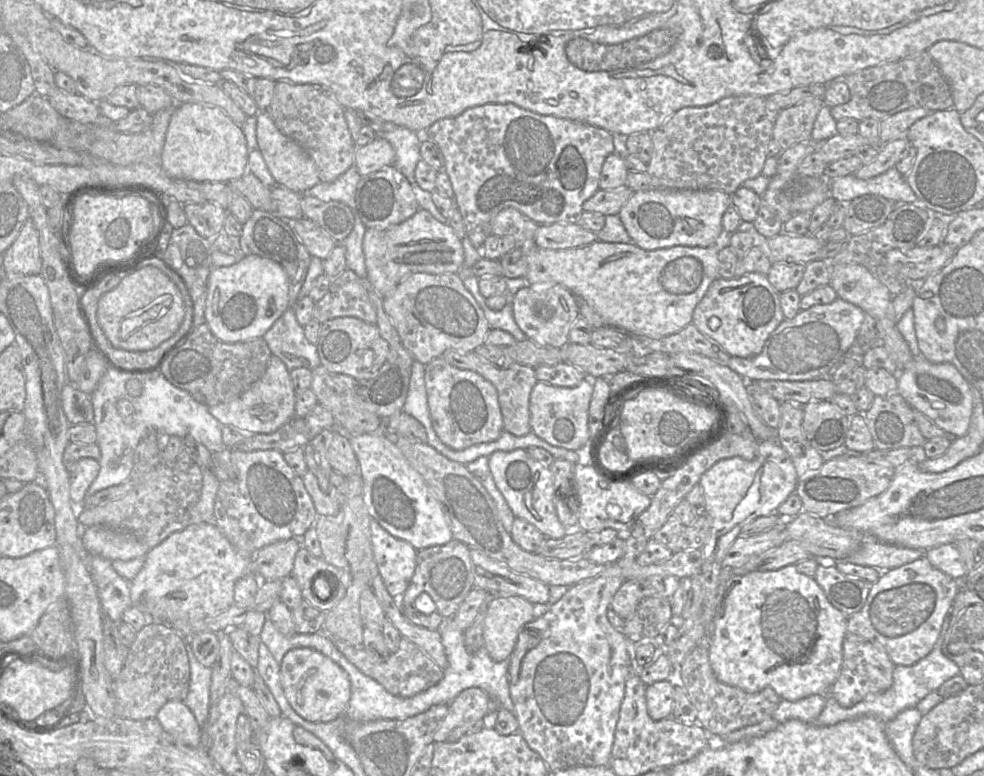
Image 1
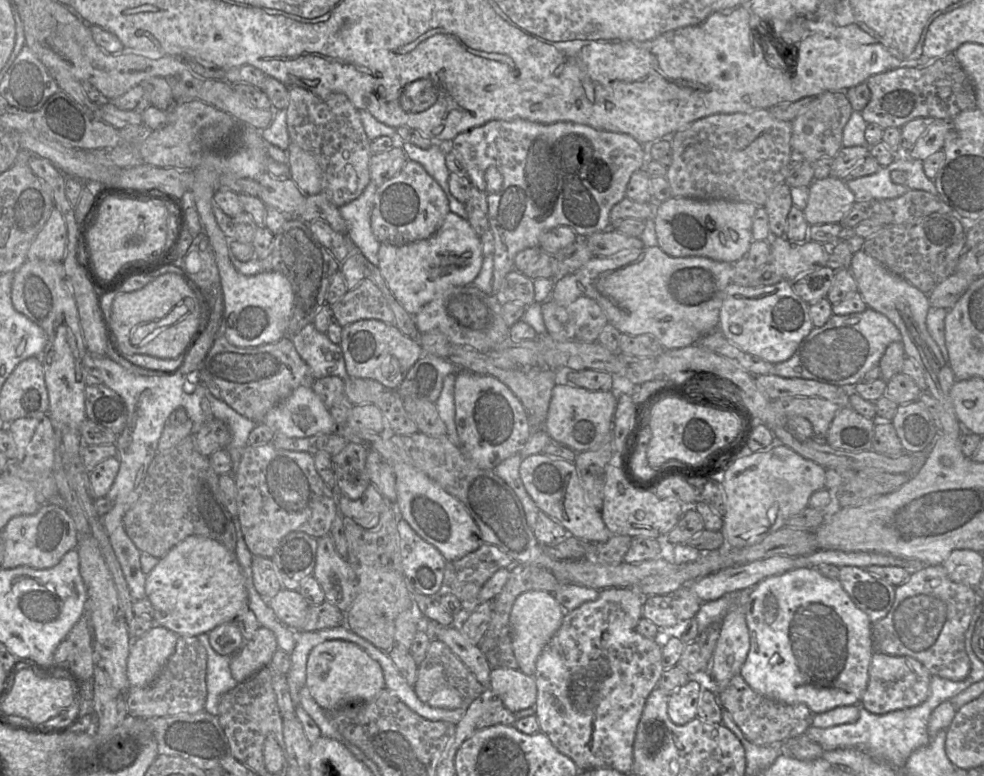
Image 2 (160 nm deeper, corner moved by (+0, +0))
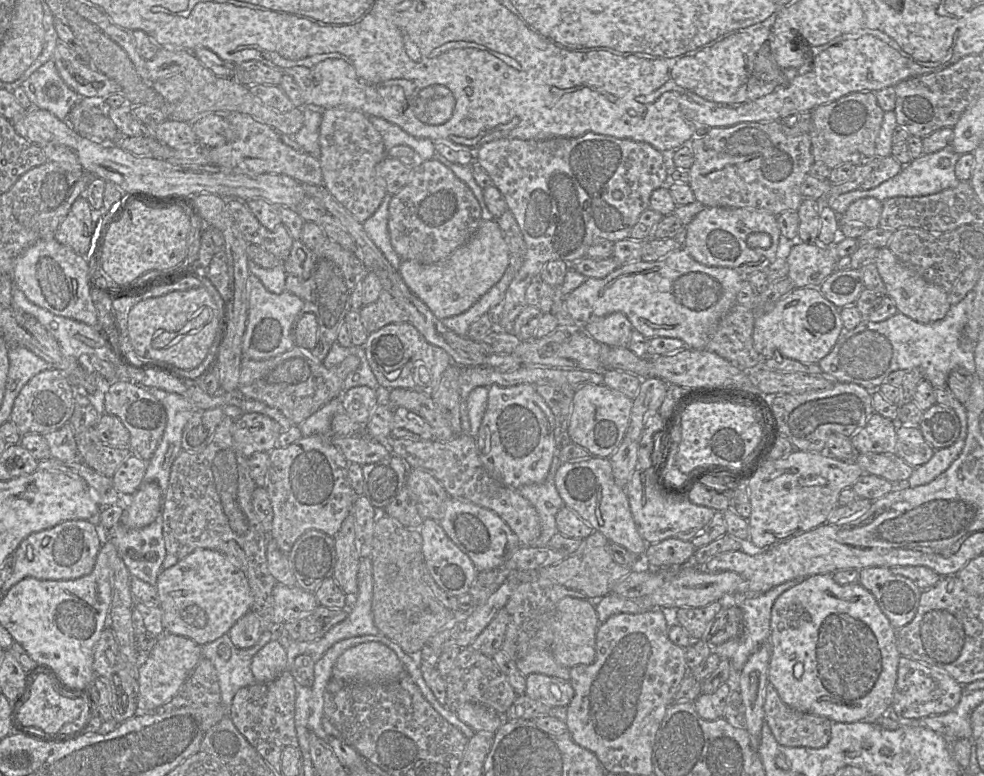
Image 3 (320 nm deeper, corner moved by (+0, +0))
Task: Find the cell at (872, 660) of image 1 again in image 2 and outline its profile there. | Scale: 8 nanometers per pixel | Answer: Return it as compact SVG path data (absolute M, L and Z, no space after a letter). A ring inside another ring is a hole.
M874 652L868 673L868 684L859 706L870 713L884 714L914 707L923 703L929 696L932 674L912 657Z

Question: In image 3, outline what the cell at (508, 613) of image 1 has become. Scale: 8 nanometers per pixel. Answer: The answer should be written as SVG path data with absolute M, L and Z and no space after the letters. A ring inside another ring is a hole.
M564 597L553 612L551 650L555 660L566 667L588 665L595 660L596 632L600 621L592 599Z

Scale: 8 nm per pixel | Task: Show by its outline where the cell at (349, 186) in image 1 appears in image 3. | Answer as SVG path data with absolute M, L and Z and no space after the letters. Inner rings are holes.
M387 193L376 212L362 224L368 236L380 249L389 264L397 269L402 262L402 259L391 244L388 230L389 204L391 198L392 195Z

